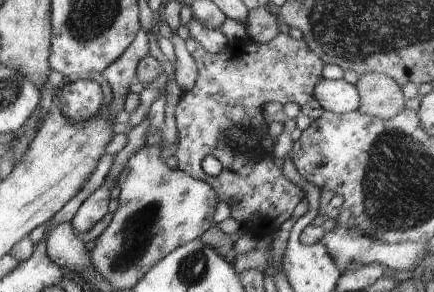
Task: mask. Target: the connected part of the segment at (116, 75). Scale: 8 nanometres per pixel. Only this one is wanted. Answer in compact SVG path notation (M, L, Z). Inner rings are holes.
M140 27L131 45L110 66L101 71L113 92L111 104L108 106L112 116L118 117L118 113L124 108L128 91L138 86L136 67L141 59L149 54L149 35Z

